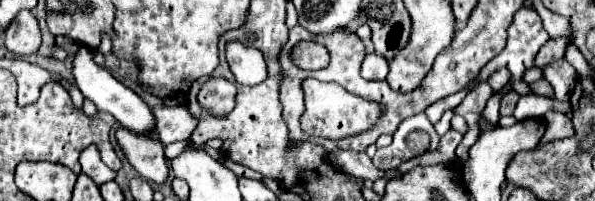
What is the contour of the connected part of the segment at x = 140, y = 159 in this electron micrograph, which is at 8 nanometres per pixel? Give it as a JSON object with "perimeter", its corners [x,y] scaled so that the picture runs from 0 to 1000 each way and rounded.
{"perimeter":[[[200,632],[197,701],[240,891],[250,891],[261,920],[274,920],[284,891],[284,811],[277,791],[274,711],[264,682],[237,692],[237,672],[217,672],[217,652]]]}

